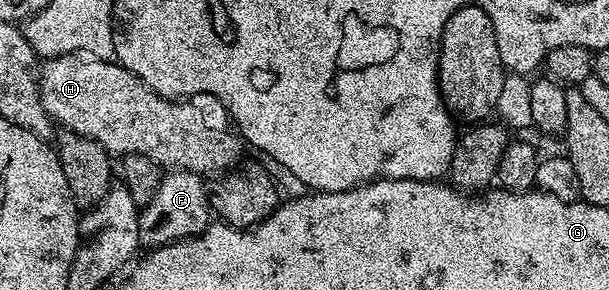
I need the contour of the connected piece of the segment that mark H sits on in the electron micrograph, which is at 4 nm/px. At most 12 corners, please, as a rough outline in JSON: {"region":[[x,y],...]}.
{"region":[[47,58],[42,107],[111,156],[231,165],[184,103],[117,61]]}

